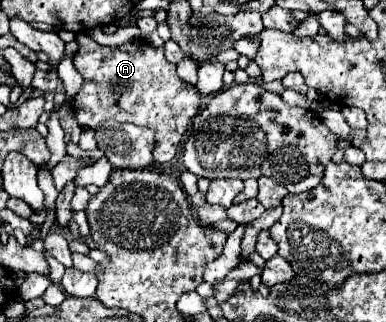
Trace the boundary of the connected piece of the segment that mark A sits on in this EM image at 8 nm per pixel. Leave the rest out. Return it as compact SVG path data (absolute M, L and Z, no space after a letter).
M79 34L76 35L76 41L79 42L79 50L75 52L73 62L75 62L77 72L83 76L83 86L75 94L75 98L71 102L71 108L75 112L75 118L77 118L79 126L95 130L105 120L131 122L131 124L147 126L147 128L155 130L155 134L157 134L155 136L155 150L153 150L155 152L155 162L159 162L159 164L169 162L175 156L177 144L181 142L183 134L189 130L189 124L191 124L191 120L197 114L197 108L201 104L197 88L183 82L177 76L175 64L165 60L163 48L153 48L145 40L133 40L133 42L123 44L123 46L101 46L93 38L89 38L85 34Z

